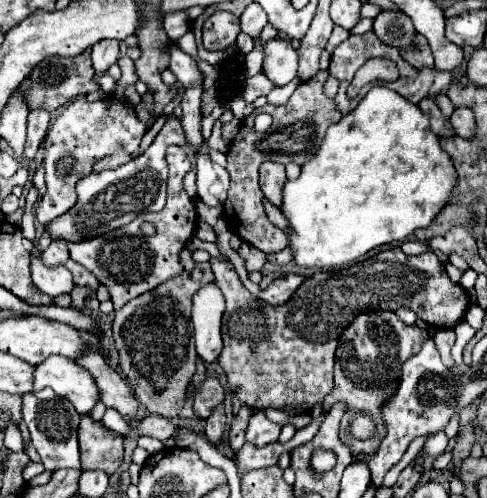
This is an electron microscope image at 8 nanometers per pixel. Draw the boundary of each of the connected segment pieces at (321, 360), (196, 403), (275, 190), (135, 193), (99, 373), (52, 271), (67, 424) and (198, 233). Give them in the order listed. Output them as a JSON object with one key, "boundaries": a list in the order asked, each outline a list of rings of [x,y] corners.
{"boundaries":[[[[399,246],[387,248],[349,268],[315,272],[307,276],[291,300],[281,306],[269,306],[257,300],[241,284],[231,262],[223,262],[219,258],[211,258],[209,262],[217,278],[217,286],[227,302],[223,314],[223,352],[219,356],[219,364],[227,374],[233,394],[251,408],[283,408],[285,404],[305,404],[305,412],[309,412],[313,404],[321,402],[333,388],[333,358],[339,336],[353,322],[353,318],[365,310],[397,310],[405,306],[433,328],[455,328],[465,320],[465,312],[469,308],[467,292],[449,280],[445,266],[435,254],[427,252],[421,256],[407,256]]],[[[207,378],[201,386],[197,386],[191,392],[193,398],[193,408],[197,412],[199,418],[209,418],[209,414],[213,414],[213,410],[223,404],[225,400],[225,390],[221,388],[217,378]]],[[[263,162],[259,168],[259,184],[261,190],[265,194],[265,198],[275,204],[277,208],[281,208],[281,192],[285,186],[287,178],[285,178],[285,166],[275,164],[275,162]]],[[[167,116],[163,128],[155,136],[153,144],[145,150],[145,154],[131,158],[127,164],[115,170],[93,172],[85,176],[85,180],[77,184],[77,194],[79,194],[77,204],[69,212],[65,212],[65,216],[59,216],[57,220],[45,226],[49,236],[67,238],[67,240],[87,240],[93,236],[101,236],[103,232],[109,232],[113,228],[125,226],[143,212],[145,214],[159,212],[165,206],[165,188],[167,188],[167,178],[169,178],[165,150],[171,144],[187,146],[185,132],[177,116]]],[[[89,352],[89,356],[83,356],[77,362],[93,374],[93,378],[95,378],[99,390],[101,390],[101,402],[107,408],[117,408],[117,412],[127,422],[135,422],[139,402],[135,398],[133,390],[129,388],[129,384],[123,380],[123,376],[119,372],[115,372],[105,362],[105,358],[93,356],[93,352]]],[[[33,252],[33,260],[31,260],[31,278],[33,284],[47,296],[55,298],[61,294],[69,294],[73,290],[73,276],[71,272],[61,266],[61,268],[45,268],[45,264],[41,264],[41,254]]],[[[51,388],[29,392],[23,396],[23,420],[29,426],[31,442],[39,452],[45,470],[53,472],[59,468],[81,468],[79,448],[77,448],[77,428],[79,428],[81,416],[73,408],[73,404],[69,404],[69,400],[61,396],[57,400],[57,394]]],[[[205,222],[197,223],[194,235],[202,241],[216,242],[214,230]]]]}

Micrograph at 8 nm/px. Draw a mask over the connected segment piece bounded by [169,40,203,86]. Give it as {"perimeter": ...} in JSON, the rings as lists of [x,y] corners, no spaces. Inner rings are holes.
{"perimeter":[[[169,40],[169,58],[171,58],[169,70],[177,76],[177,80],[183,86],[203,82],[203,74],[201,74],[197,62],[189,54],[185,54],[183,50],[179,50],[177,42],[173,42],[173,40]]]}

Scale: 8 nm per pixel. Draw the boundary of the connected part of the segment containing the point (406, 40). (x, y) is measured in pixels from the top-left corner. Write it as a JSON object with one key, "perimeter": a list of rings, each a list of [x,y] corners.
{"perimeter":[[[393,10],[381,12],[373,20],[373,32],[387,46],[393,46],[399,50],[415,48],[415,28],[409,16],[405,16],[403,12],[393,12]]]}

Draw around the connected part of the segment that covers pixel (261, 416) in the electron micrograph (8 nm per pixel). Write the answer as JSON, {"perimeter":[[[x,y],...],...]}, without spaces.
{"perimeter":[[[257,410],[249,422],[249,428],[247,428],[247,440],[257,444],[257,446],[265,446],[265,444],[271,444],[279,438],[279,432],[281,432],[283,424],[277,424],[277,422],[271,422],[267,416],[265,416],[265,410]]]}

